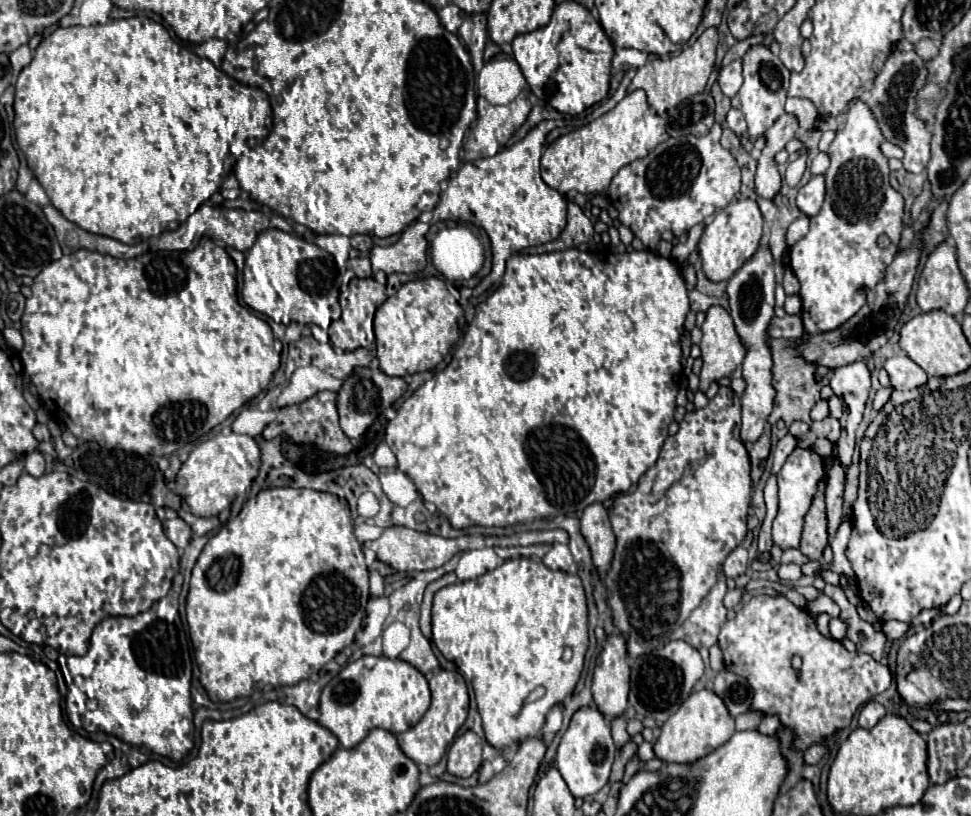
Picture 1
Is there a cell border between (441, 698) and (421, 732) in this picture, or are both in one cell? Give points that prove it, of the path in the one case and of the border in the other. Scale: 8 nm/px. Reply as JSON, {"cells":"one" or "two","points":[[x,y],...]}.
{"cells":"one","points":[[434,714]]}

